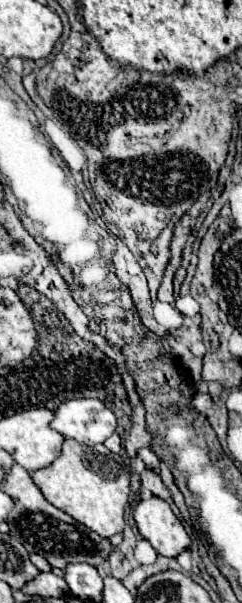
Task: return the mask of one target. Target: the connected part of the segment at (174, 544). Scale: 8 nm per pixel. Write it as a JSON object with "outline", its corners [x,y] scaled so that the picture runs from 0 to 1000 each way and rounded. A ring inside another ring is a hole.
{"outline":[[[628,823],[579,829],[554,842],[554,862],[570,882],[628,902],[661,922],[736,922],[785,905],[785,889],[769,886],[752,866],[727,859],[694,833]]]}

